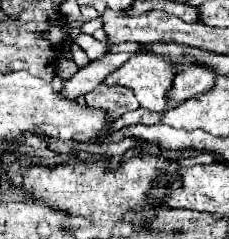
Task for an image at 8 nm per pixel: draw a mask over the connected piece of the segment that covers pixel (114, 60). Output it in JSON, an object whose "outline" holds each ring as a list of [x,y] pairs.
{"outline":[[[107,53],[101,59],[91,61],[87,67],[79,69],[71,79],[65,81],[61,95],[69,101],[77,101],[81,95],[93,91],[97,85],[101,85],[107,75],[111,75],[113,71],[117,71],[131,55],[129,53]]]}

